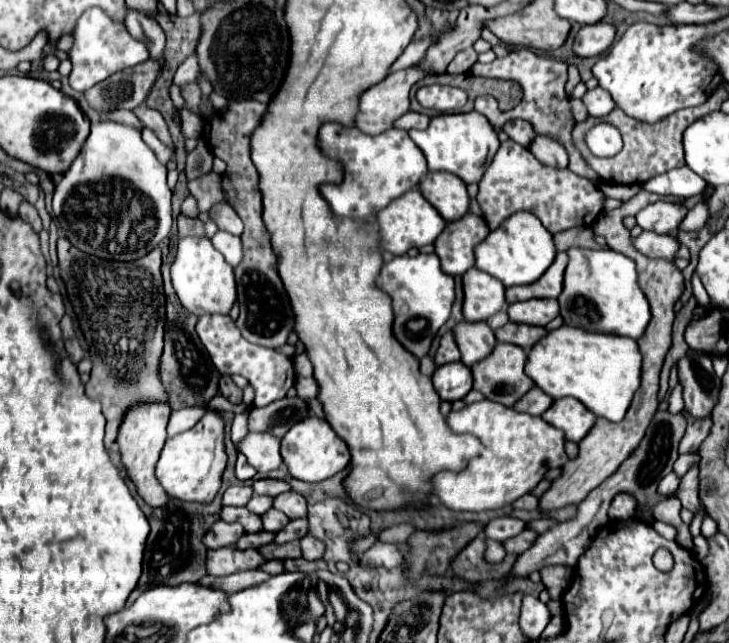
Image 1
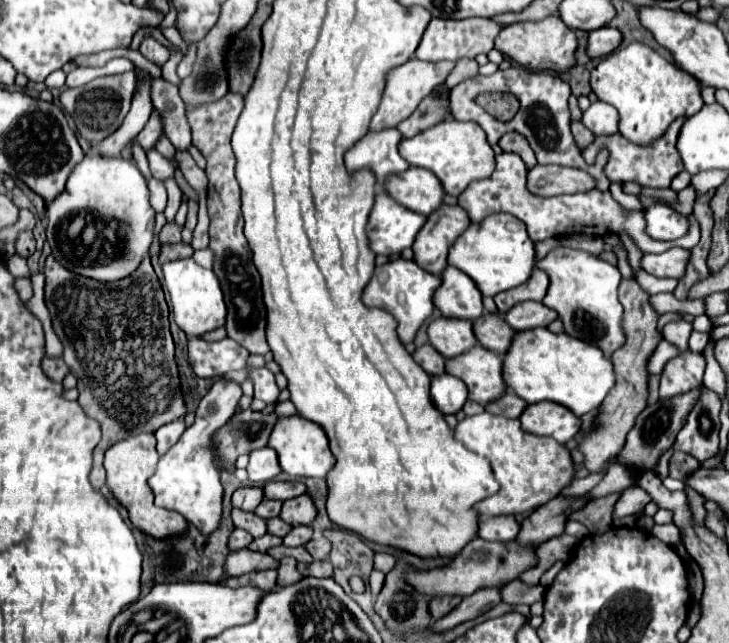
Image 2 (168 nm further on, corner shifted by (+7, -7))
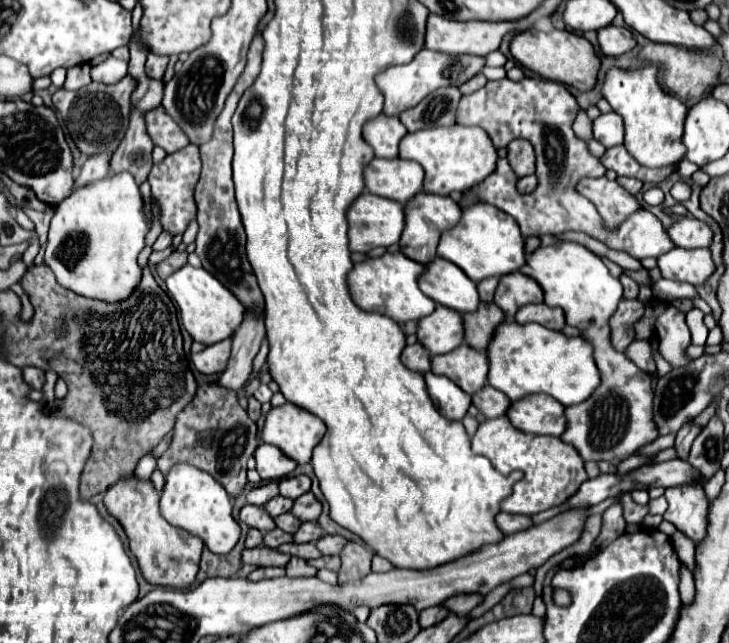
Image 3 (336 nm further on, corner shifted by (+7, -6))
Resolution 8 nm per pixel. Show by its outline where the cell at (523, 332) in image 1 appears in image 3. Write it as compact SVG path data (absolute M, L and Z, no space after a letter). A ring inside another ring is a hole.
M479 303L475 313L463 315L465 325L465 343L473 349L487 349L495 329L505 321L503 311L495 303Z

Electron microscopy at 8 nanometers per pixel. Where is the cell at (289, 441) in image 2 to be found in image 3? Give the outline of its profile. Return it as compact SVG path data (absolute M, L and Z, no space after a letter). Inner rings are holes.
M285 403L283 407L273 407L261 431L263 443L279 447L297 465L307 465L311 461L313 449L325 435L325 423L313 413Z

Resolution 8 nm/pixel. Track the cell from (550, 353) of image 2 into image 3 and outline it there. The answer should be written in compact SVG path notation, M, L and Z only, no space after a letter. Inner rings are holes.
M505 321L503 327L499 325L499 329L495 331L495 339L489 347L489 385L503 391L511 401L519 401L535 393L545 393L555 397L561 405L571 407L589 399L599 383L601 375L593 361L593 347L583 337L565 337L561 331L547 329L539 323L519 325L515 321Z

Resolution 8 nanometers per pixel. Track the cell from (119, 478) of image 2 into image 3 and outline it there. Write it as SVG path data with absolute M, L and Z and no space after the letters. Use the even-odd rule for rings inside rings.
M135 473L125 475L115 483L111 489L105 491L105 507L107 511L119 519L123 525L131 553L137 557L143 577L153 585L167 585L167 587L189 587L195 581L199 571L199 537L183 531L179 527L171 527L167 519L163 519L159 511L159 493L151 479L139 479Z

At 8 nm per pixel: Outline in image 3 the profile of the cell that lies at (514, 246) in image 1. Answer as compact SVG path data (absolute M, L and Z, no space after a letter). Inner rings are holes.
M477 203L475 207L463 209L461 221L441 235L437 255L455 263L471 281L479 283L489 277L503 277L519 271L525 263L525 237L511 215L493 205Z

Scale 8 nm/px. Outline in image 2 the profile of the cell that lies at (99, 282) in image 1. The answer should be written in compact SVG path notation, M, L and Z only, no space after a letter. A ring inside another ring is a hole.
M53 256L45 260L45 304L51 312L53 328L65 348L63 360L69 366L69 372L77 376L77 390L79 390L79 406L89 418L95 418L101 424L101 442L93 454L93 470L89 474L91 486L99 490L105 484L105 468L103 468L103 454L115 442L129 438L131 434L143 432L157 432L161 424L179 420L185 416L187 406L183 400L181 384L179 384L179 370L175 362L175 342L169 330L169 310L153 272L149 256L141 262L141 266L127 278L117 280L113 284L103 284L97 280L87 280L83 276L75 276L67 272Z

